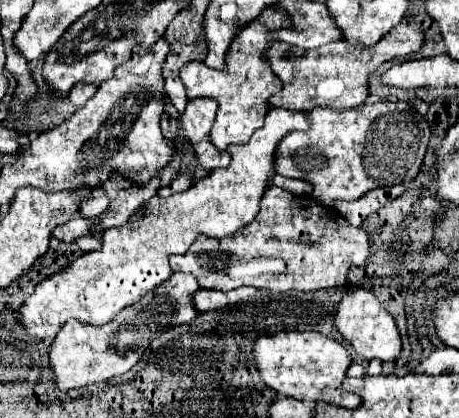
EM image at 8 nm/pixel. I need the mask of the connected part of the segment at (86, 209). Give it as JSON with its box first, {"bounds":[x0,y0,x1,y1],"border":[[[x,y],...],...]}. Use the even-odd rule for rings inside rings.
{"bounds":[78,195,110,219],"border":[[[104,195],[104,197],[90,197],[90,199],[84,199],[80,209],[78,209],[78,215],[84,217],[84,219],[98,219],[102,211],[108,209],[108,203],[110,199]]]}

